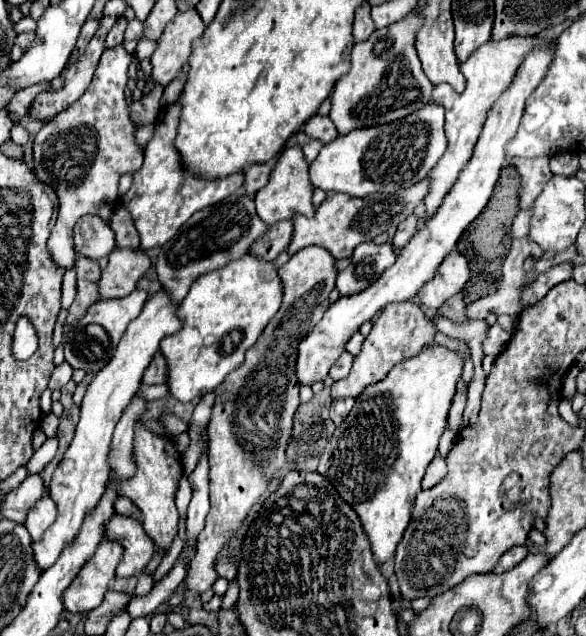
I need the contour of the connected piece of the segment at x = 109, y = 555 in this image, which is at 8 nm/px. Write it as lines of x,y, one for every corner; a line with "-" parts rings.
102,541
96,553
84,563
76,579
64,591
64,609
70,613
88,613
98,607
110,587
110,581
114,579
114,571
120,559
120,545
112,541

